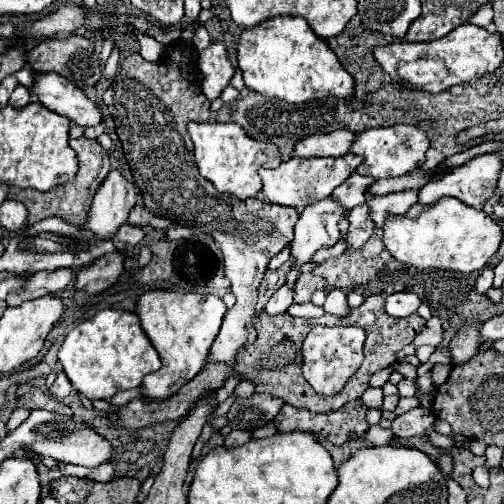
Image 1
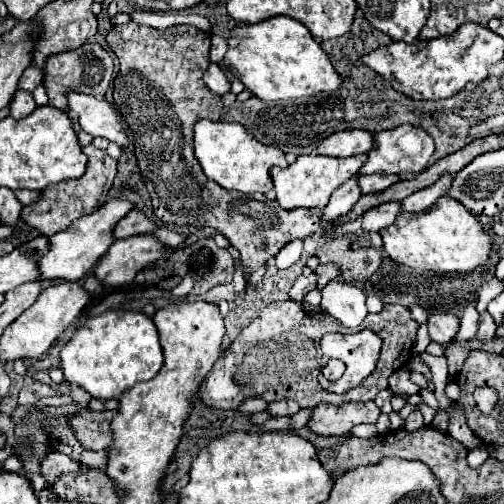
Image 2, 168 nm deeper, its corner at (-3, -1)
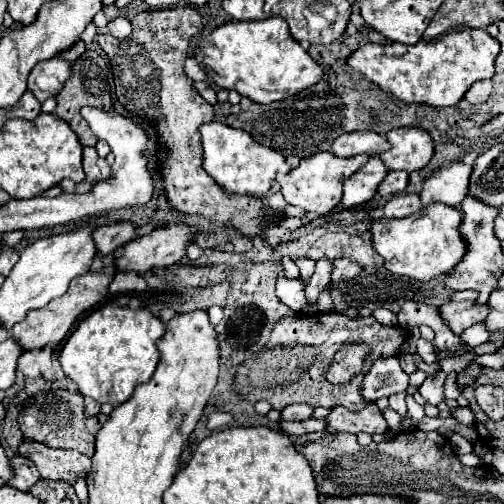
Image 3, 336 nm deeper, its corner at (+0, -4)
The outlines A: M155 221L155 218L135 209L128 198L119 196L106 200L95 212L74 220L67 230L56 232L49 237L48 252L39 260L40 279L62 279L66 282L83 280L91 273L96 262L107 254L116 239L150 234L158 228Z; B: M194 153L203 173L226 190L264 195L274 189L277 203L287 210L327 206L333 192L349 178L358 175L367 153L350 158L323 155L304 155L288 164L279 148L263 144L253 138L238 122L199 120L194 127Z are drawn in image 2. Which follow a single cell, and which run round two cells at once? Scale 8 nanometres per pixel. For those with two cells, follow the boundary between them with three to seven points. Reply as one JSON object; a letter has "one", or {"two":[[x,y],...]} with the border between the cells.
{"A":{"two":[[134,209],[131,209],[114,226],[113,234],[115,239]]},"B":{"two":[[288,165],[282,167],[275,165],[269,171],[274,188]]}}

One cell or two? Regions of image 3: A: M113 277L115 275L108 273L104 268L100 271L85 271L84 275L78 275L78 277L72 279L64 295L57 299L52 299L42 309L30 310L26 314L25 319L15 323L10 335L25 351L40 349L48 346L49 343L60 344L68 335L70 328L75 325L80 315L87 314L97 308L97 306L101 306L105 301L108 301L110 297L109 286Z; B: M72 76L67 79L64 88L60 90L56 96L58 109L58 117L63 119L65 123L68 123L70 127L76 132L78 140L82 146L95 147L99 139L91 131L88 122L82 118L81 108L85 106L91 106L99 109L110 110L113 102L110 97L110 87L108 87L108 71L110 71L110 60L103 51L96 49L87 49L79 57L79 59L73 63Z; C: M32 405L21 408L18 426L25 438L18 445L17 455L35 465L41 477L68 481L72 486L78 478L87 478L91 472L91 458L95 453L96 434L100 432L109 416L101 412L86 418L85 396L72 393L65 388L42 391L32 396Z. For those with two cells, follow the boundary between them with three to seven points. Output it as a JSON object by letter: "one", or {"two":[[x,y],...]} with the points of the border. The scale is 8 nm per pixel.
{"A":"one","B":"one","C":{"two":[[25,440],[36,440],[50,447],[72,448],[90,458]]}}

